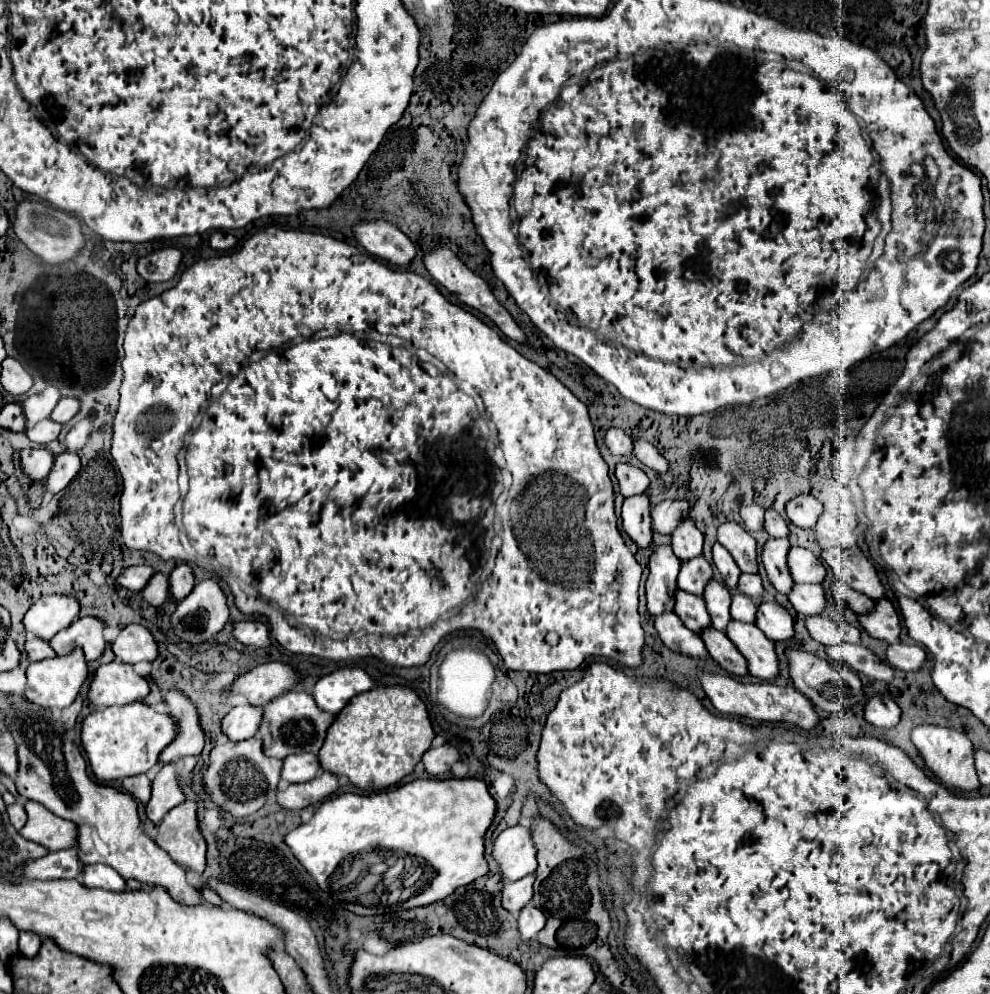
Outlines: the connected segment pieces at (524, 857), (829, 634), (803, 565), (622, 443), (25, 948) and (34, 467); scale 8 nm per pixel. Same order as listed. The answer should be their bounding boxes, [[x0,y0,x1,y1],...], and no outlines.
[[493,824,537,880],[805,616,859,646],[789,548,825,584],[605,428,633,456],[19,932,41,958],[21,448,53,480]]

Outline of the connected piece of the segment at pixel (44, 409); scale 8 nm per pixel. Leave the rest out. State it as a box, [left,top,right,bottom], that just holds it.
[23,386,61,428]

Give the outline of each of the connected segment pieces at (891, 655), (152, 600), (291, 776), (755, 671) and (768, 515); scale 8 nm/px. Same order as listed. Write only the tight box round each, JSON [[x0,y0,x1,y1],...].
[[887,644,927,672],[143,572,173,606],[281,752,321,784],[727,620,779,682],[765,510,789,538]]

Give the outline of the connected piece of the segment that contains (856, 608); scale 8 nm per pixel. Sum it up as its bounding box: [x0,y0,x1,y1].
[845,586,875,616]

